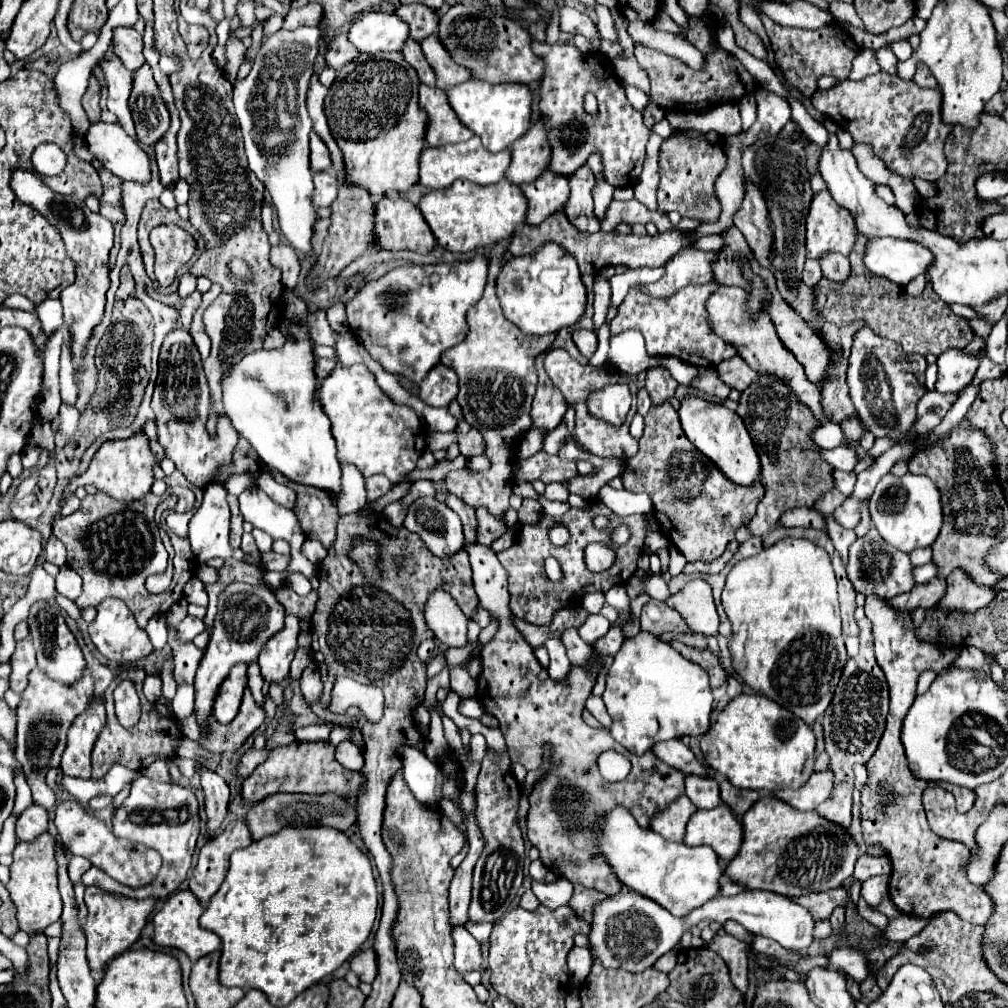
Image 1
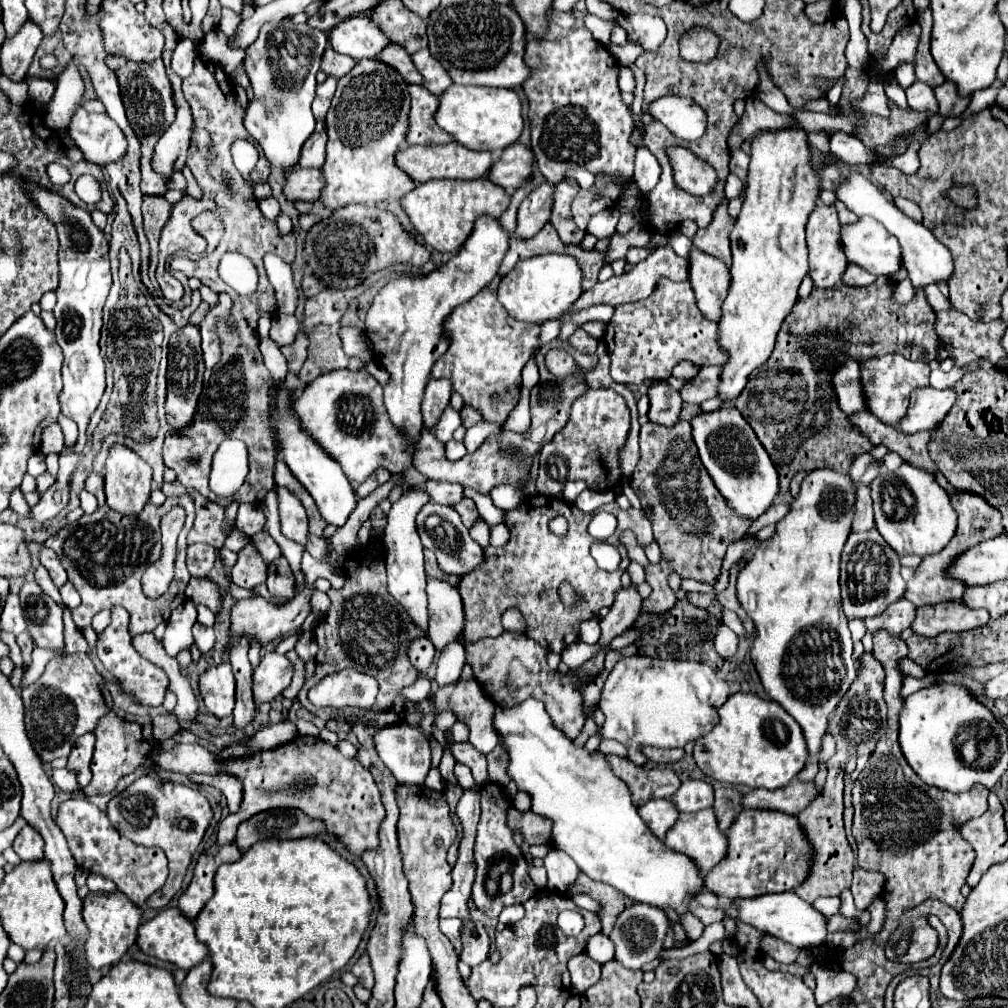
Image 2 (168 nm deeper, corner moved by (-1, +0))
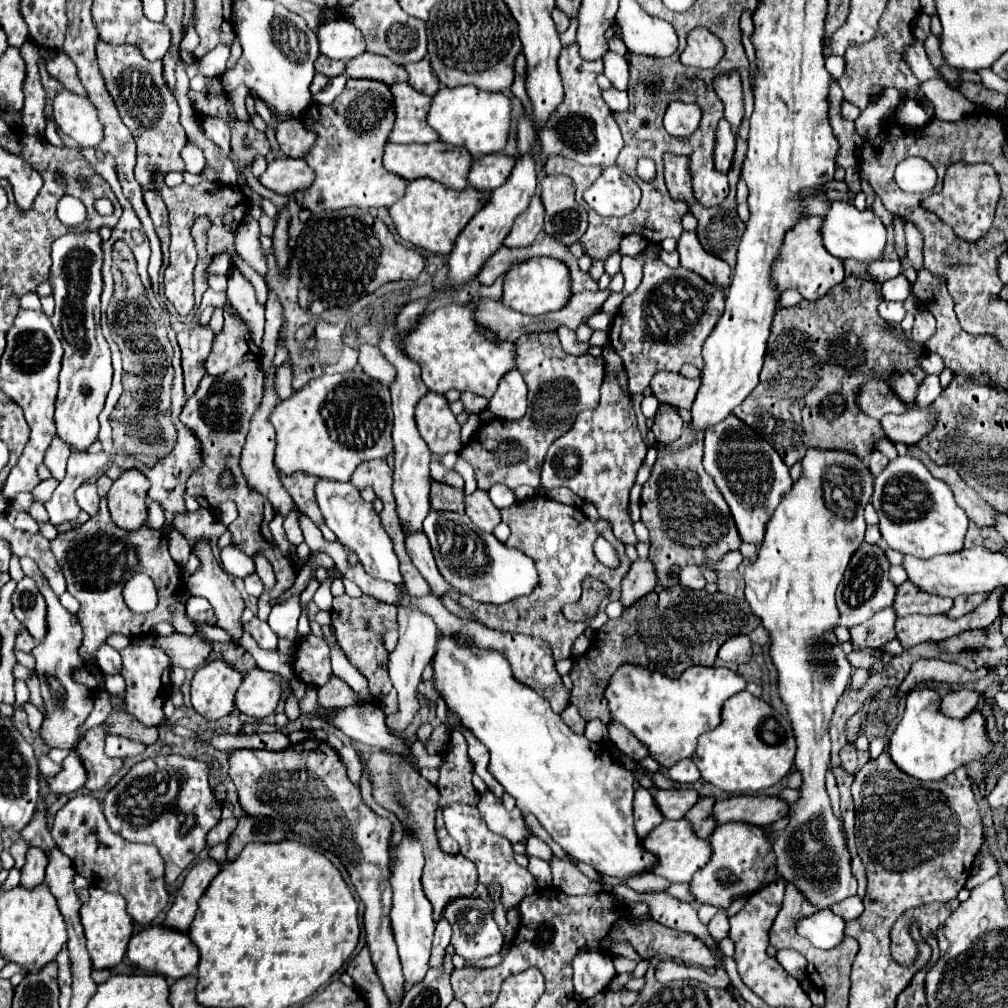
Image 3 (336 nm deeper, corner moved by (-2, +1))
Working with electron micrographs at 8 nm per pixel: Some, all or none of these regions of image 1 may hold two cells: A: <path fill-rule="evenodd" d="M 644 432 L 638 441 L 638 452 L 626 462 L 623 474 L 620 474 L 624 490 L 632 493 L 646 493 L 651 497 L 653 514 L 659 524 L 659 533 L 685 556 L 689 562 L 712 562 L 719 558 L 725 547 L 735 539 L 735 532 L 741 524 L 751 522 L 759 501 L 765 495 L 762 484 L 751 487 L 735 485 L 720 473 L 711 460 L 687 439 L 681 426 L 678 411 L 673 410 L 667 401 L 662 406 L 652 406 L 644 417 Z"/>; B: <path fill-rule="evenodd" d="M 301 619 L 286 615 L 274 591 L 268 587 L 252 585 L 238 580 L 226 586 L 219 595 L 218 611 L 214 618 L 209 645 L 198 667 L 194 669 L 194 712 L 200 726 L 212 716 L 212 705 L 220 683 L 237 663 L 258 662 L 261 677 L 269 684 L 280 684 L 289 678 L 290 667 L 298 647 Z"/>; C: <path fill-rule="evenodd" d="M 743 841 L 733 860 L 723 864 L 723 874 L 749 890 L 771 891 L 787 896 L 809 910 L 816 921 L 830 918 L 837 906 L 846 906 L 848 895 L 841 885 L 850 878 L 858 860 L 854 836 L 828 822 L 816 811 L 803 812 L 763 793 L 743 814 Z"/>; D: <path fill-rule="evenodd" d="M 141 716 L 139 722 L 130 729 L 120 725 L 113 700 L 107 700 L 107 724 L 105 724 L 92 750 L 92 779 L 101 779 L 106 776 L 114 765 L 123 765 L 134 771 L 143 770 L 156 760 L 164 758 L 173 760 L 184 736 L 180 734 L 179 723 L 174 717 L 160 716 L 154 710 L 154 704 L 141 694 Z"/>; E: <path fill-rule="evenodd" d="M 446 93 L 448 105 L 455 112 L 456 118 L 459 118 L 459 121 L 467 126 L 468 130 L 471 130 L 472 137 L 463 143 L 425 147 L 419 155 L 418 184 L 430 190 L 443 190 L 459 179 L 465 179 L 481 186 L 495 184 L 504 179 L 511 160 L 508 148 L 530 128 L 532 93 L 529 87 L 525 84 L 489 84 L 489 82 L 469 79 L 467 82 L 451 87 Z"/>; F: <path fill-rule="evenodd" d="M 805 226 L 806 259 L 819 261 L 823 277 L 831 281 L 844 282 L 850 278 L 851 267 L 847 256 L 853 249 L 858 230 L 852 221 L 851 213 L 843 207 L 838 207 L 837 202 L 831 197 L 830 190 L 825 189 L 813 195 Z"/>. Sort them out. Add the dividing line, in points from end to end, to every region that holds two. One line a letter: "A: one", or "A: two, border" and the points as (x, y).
A: one
B: two, border (286, 615), (284, 626), (265, 643), (257, 656), (257, 661)
C: two, border (840, 887), (834, 887), (822, 892), (804, 893), (801, 896), (791, 898)
D: one
E: two, border (472, 135), (476, 136), (481, 144), (490, 151), (495, 152), (507, 149)
F: two, border (846, 257), (841, 253), (828, 252), (817, 260)

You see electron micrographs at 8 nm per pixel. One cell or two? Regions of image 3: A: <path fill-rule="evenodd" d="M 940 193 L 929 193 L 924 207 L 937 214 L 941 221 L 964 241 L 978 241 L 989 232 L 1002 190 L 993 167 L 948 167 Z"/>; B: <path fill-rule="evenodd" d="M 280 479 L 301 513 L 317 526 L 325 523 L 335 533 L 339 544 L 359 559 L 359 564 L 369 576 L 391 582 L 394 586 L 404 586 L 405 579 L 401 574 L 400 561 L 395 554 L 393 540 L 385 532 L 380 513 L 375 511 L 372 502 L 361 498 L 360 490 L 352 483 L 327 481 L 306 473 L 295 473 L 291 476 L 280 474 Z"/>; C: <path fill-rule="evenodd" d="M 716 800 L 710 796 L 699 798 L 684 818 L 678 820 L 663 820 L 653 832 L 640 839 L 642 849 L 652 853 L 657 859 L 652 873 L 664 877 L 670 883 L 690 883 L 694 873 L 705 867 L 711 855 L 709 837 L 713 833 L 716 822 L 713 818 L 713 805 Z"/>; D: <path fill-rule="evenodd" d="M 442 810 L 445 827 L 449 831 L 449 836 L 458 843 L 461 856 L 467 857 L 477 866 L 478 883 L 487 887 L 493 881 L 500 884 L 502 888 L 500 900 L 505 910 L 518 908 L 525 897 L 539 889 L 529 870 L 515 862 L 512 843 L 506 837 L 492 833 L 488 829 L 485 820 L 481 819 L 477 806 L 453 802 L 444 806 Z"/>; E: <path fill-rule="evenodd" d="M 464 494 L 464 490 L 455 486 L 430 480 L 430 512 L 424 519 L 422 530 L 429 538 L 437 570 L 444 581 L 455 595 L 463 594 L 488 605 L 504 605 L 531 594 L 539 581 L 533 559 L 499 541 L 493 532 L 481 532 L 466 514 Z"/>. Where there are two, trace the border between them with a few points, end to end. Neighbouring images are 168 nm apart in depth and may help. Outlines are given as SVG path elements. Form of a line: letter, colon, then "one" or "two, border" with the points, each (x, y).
A: one
B: two, border (318, 478), (314, 492), (324, 522)
C: two, border (684, 818), (698, 836), (707, 840)
D: one
E: two, border (430, 511), (444, 510), (465, 514)

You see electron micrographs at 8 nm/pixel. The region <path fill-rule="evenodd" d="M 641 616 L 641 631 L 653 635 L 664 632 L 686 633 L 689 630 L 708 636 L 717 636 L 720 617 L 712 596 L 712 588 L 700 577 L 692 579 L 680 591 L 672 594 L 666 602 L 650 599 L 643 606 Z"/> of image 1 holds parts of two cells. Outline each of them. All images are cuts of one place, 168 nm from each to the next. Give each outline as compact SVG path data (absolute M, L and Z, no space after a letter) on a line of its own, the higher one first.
M700 577L692 579L666 600L667 606L678 609L690 630L717 636L720 617L712 596L712 588Z
M650 599L643 606L641 616L641 631L653 635L664 632L686 633L690 630L683 621L678 609L670 608L666 602Z

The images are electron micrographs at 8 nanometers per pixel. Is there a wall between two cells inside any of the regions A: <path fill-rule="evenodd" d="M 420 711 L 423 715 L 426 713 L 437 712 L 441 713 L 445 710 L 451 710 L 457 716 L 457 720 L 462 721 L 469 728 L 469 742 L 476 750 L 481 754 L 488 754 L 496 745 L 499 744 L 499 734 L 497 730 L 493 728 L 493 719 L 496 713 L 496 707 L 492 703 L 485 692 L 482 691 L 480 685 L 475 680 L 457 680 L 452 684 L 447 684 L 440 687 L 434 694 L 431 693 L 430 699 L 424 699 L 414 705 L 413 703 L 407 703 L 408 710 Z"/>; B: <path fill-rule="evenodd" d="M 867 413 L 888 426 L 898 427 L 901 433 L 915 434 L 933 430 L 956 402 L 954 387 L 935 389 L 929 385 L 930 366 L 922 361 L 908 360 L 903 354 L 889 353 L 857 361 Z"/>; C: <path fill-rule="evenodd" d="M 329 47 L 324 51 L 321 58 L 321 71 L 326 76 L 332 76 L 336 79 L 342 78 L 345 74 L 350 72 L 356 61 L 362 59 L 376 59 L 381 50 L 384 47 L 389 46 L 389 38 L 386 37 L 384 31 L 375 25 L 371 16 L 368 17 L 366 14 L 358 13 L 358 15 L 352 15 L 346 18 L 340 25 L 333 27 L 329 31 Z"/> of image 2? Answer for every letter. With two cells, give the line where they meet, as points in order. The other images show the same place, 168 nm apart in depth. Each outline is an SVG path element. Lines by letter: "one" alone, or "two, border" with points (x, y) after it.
A: one
B: two, border (928, 385), (917, 387), (910, 394), (908, 407), (904, 416), (897, 423), (898, 426)
C: two, border (330, 46), (337, 52), (350, 56), (355, 61)

